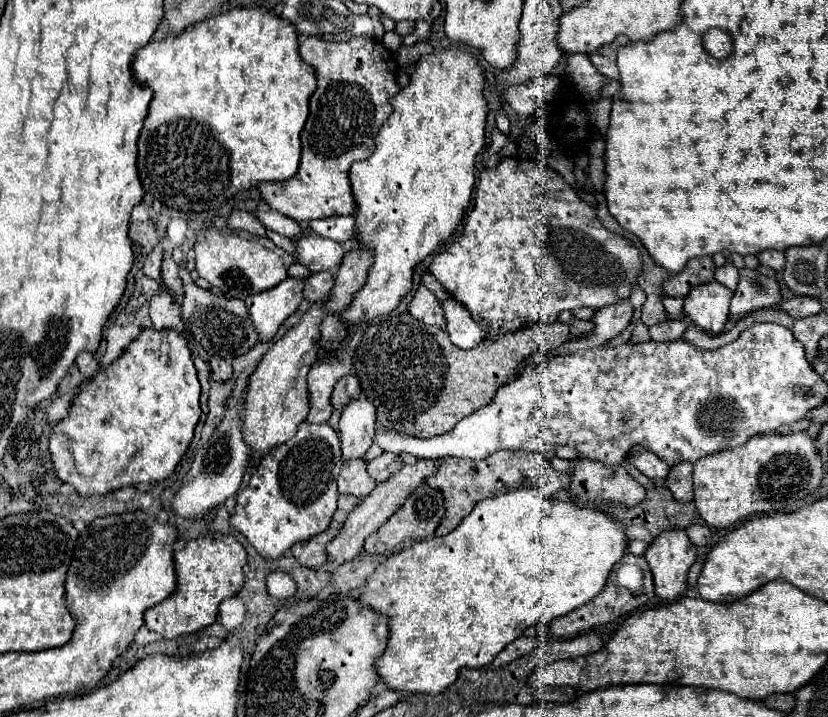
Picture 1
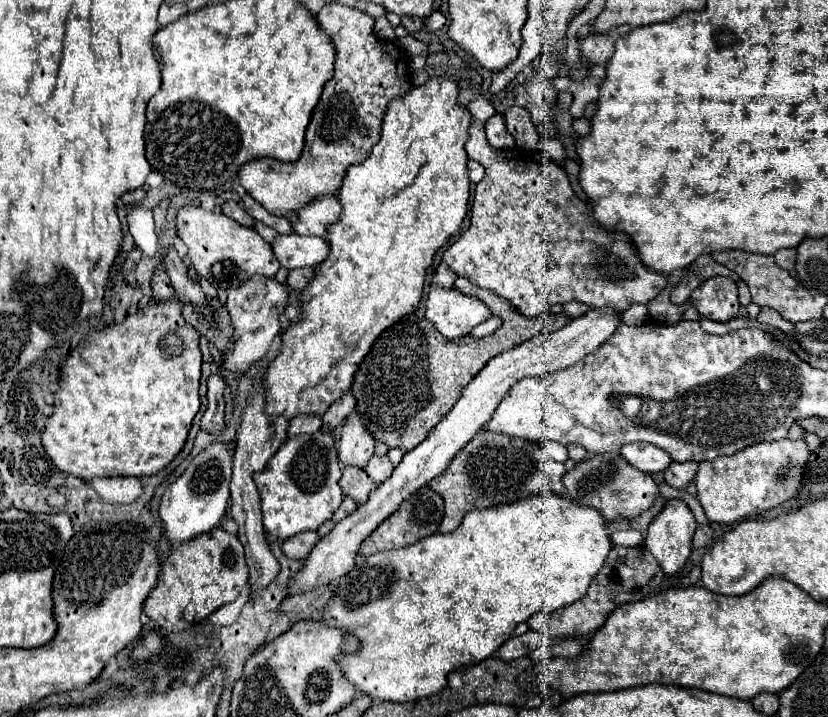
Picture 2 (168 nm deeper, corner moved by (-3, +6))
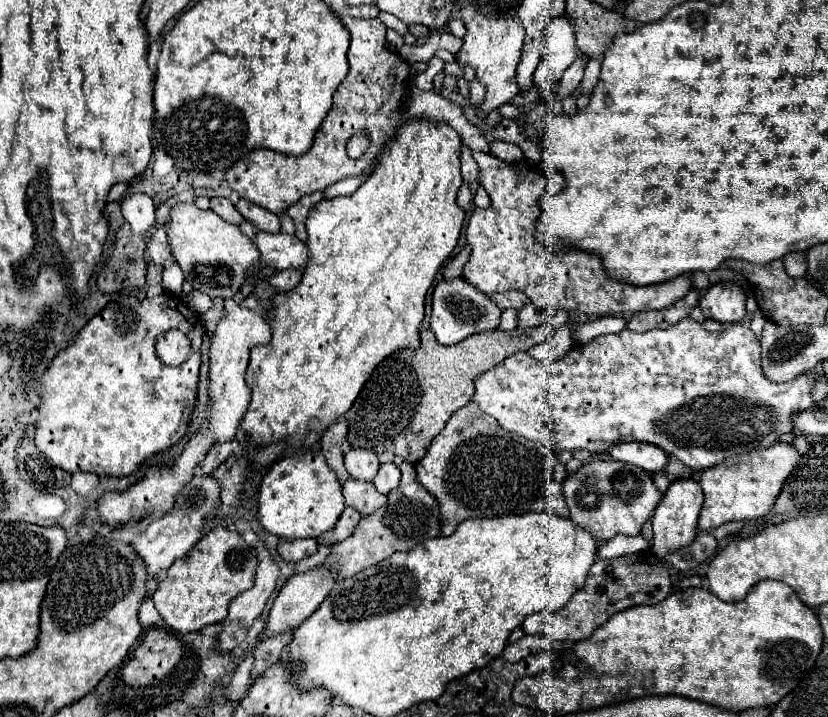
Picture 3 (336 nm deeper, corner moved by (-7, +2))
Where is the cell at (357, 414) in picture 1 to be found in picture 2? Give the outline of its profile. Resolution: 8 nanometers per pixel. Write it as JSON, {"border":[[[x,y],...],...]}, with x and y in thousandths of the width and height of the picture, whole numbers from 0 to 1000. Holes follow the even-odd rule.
{"border":[[[423,577],[413,597],[408,642],[415,650],[442,653],[442,647],[449,636],[452,636],[452,611],[444,605],[440,586],[430,577]]]}

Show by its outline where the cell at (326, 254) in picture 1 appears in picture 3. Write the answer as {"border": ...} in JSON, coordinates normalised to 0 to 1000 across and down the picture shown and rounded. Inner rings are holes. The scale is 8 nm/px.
{"border":[[[314,324],[309,326],[307,338],[314,346],[316,368],[329,371],[333,377],[348,377],[348,374],[367,377],[374,363],[372,343],[362,338],[357,329],[350,329],[345,324],[336,326]]]}

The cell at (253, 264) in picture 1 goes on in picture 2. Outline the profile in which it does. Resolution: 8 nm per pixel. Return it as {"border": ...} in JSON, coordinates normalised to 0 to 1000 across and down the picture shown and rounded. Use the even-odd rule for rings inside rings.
{"border":[[[222,287],[213,298],[213,324],[227,346],[225,354],[229,357],[234,377],[261,402],[287,402],[307,382],[331,385],[338,374],[326,340],[319,338],[309,321],[290,315],[271,298],[251,296],[242,287]]]}

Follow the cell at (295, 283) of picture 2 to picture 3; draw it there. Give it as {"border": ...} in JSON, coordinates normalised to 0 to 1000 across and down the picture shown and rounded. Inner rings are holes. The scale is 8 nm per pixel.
{"border":[[[341,377],[333,385],[329,385],[324,393],[333,399],[338,407],[350,407],[355,404],[365,391],[365,377]]]}

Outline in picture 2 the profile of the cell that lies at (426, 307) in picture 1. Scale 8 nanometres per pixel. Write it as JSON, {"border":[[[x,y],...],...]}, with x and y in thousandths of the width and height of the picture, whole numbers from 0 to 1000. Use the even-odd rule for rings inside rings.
{"border":[[[527,396],[519,399],[514,444],[524,452],[524,457],[541,474],[563,469],[572,455],[582,452],[592,441],[589,427],[565,410],[553,407],[551,402],[531,402]]]}

